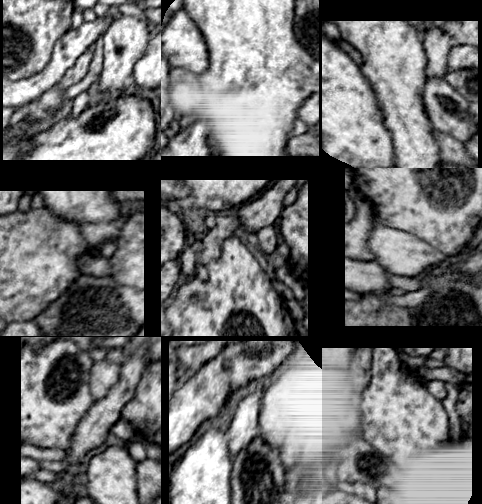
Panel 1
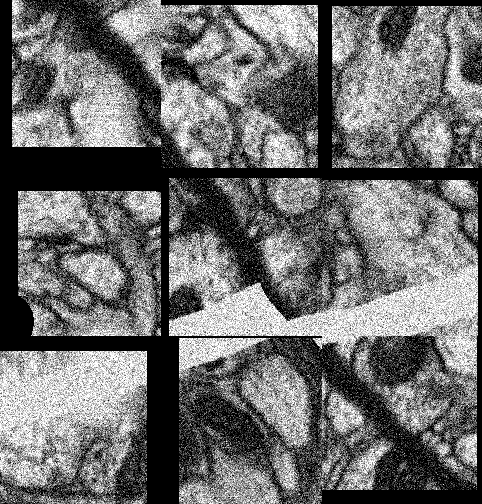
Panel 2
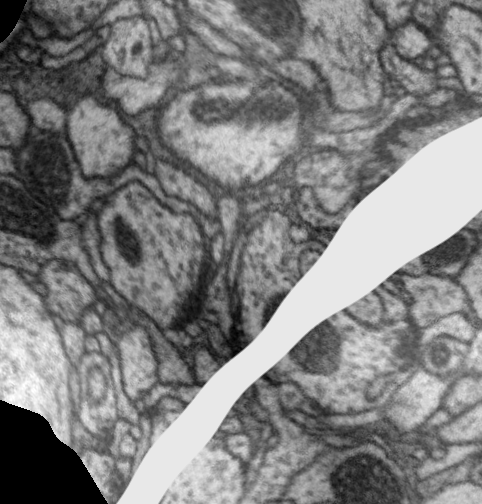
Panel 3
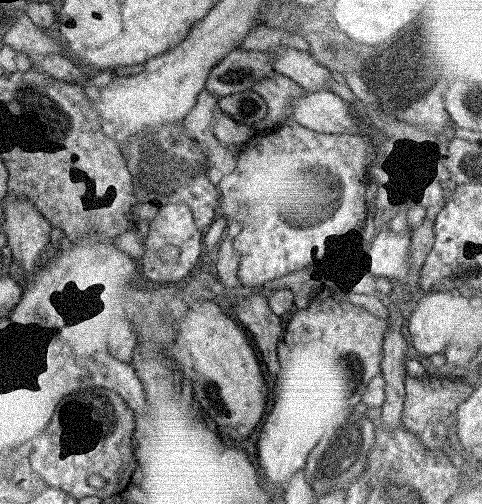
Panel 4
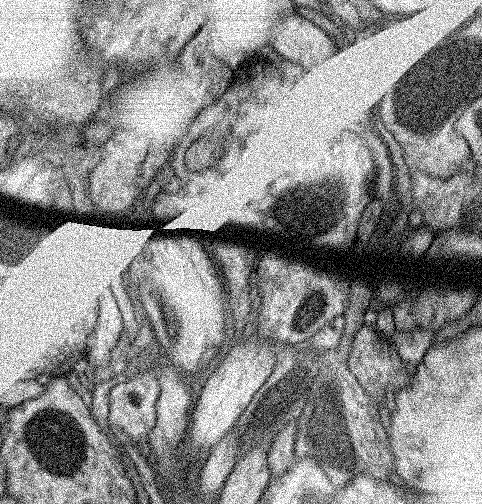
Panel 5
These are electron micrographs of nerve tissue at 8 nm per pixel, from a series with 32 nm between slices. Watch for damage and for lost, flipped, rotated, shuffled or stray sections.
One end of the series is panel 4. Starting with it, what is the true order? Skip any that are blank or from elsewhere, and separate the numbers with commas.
4, 1, 2, 5, 3

